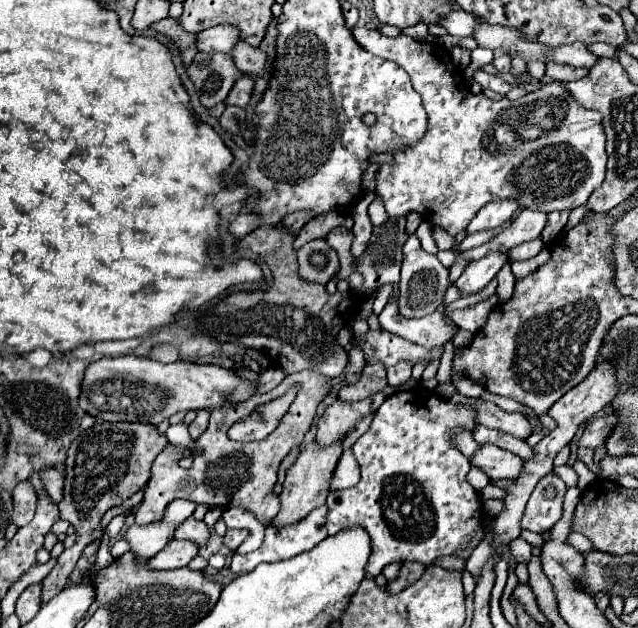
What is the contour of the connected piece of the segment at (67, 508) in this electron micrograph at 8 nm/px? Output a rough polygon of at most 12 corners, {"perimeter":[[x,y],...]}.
{"perimeter":[[97,422],[69,448],[61,518],[79,532],[41,582],[69,582],[101,516],[149,482],[155,426]]}

